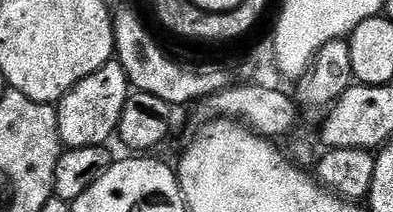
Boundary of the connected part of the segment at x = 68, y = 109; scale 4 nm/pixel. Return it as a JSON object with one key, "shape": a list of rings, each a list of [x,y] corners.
{"shape":[[[113,59],[106,62],[98,71],[86,75],[58,102],[58,131],[61,146],[69,149],[78,147],[107,146],[108,140],[113,140],[114,134],[120,128],[122,107],[126,107],[130,86],[126,71]]]}

